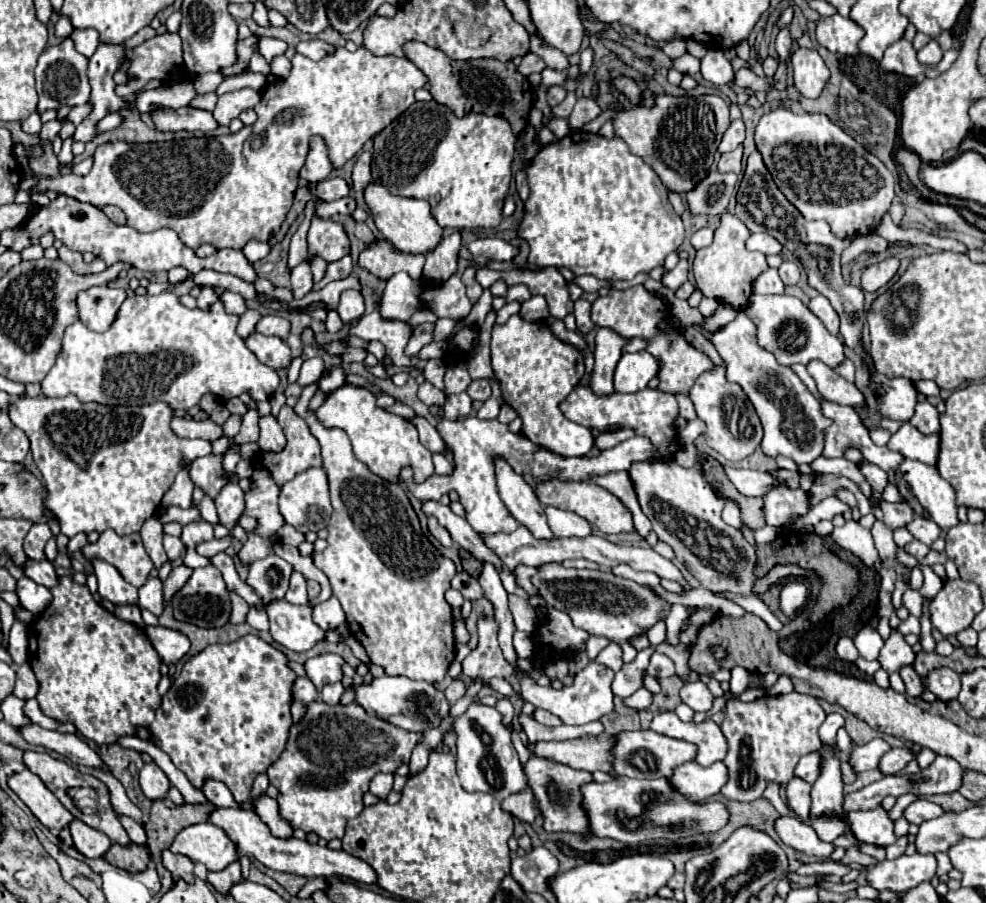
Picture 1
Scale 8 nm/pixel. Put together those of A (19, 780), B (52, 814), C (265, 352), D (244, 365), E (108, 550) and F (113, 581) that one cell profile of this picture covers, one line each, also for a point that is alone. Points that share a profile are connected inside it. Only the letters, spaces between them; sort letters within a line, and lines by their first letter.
A B
C
D
E
F

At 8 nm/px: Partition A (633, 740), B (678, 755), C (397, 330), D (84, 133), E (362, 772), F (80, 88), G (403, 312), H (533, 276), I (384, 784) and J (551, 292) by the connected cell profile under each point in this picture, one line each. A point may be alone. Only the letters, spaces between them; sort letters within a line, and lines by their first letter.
A B
C
D
E
F
G
H J
I

